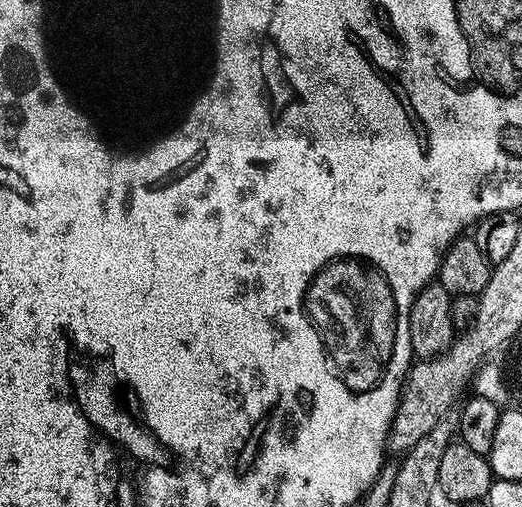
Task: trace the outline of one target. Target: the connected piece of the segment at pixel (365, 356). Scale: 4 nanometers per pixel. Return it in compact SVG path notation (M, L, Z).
M348 251L347 253L337 253L336 255L327 255L327 259L323 259L323 261L329 261L329 267L317 277L317 281L315 281L315 285L311 287L311 291L309 291L309 309L311 309L311 315L315 317L315 321L313 321L313 327L319 327L321 329L321 333L323 333L323 337L325 337L325 341L329 343L329 353L331 353L331 357L333 357L333 363L335 363L335 367L337 367L337 371L345 377L345 381L349 383L349 385L353 385L353 387L367 387L367 385L371 385L371 395L375 395L375 391L379 391L379 387L383 387L383 383L387 383L387 375L391 375L391 363L395 363L395 347L399 347L399 339L403 339L403 335L409 335L409 313L411 311L399 311L399 295L395 295L395 283L391 283L391 275L387 275L387 271L383 271L383 267L379 267L379 263L375 263L375 259L371 259L371 255L363 255L363 251Z

